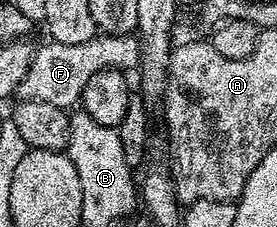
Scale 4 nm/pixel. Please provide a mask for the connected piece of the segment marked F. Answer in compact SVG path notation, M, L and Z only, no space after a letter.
M96 34L89 42L77 42L77 46L65 46L56 40L46 43L34 49L29 70L17 89L19 100L40 100L71 110L82 101L87 83L98 72L108 69L135 70L139 66L139 37L135 34Z

